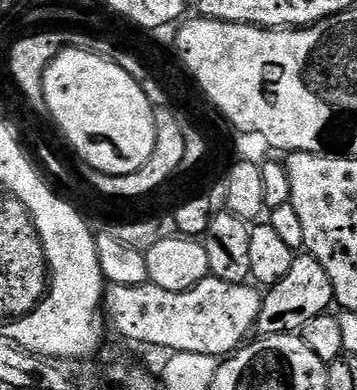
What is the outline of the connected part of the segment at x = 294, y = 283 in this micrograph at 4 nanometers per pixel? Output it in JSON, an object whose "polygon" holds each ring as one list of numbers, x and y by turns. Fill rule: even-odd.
{"polygon":[[297,255,294,266,290,266,290,274,286,274,282,282,267,289,255,331,260,336,287,336,299,333,306,326,306,322,329,311,333,304,330,274,326,274,326,270,322,270,322,266,312,256]]}

